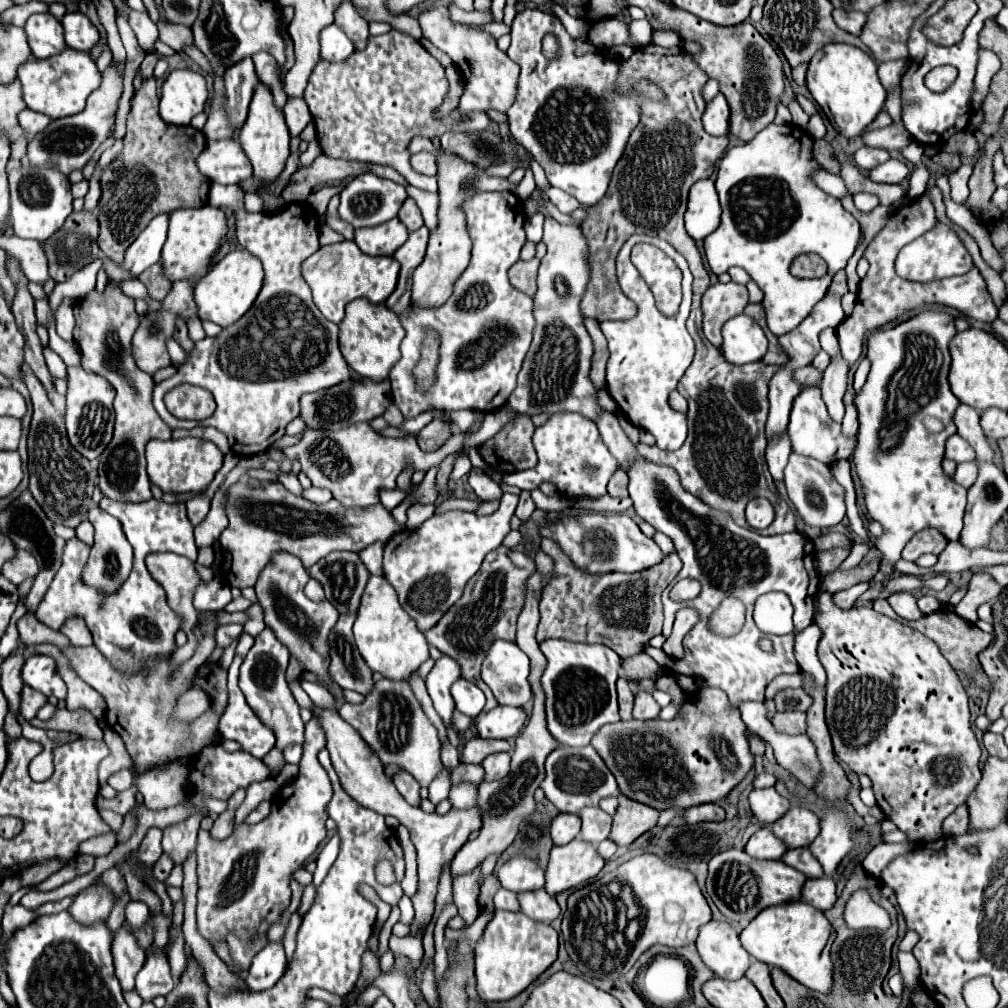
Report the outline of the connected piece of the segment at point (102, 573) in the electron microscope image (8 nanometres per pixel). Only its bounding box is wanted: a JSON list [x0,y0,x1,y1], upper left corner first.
[82,507,132,591]

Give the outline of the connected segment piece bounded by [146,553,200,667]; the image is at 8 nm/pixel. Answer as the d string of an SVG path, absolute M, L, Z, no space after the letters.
M150 553L150 555L146 557L146 567L148 567L150 575L164 587L164 591L166 591L166 595L168 595L168 605L170 605L170 609L182 619L182 631L188 635L188 643L186 643L184 647L178 647L178 649L174 651L172 665L178 667L182 661L190 659L190 657L196 653L198 645L200 645L200 639L198 639L196 633L194 633L194 627L196 627L196 623L198 623L198 611L196 611L194 605L192 605L192 595L194 595L196 585L200 583L200 577L198 577L198 573L196 573L192 561L190 561L188 557L182 557L182 555L176 555L176 553Z

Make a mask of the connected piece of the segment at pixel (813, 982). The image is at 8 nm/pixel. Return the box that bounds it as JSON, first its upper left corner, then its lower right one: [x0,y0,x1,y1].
[740,901,832,993]

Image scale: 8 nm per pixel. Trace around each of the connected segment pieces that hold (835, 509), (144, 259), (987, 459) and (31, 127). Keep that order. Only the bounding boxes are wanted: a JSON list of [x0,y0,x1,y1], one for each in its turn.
[[784,453,846,529],[122,215,168,277],[954,405,994,463],[18,109,52,137]]

